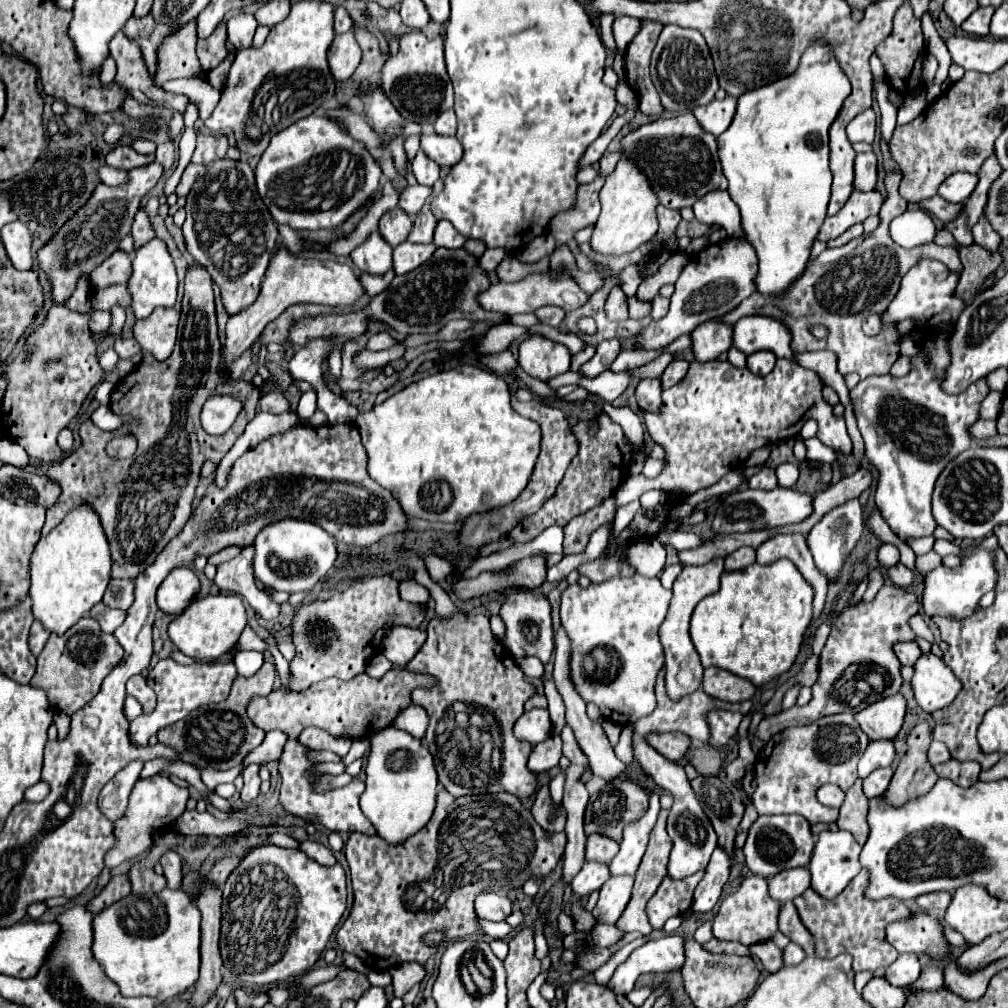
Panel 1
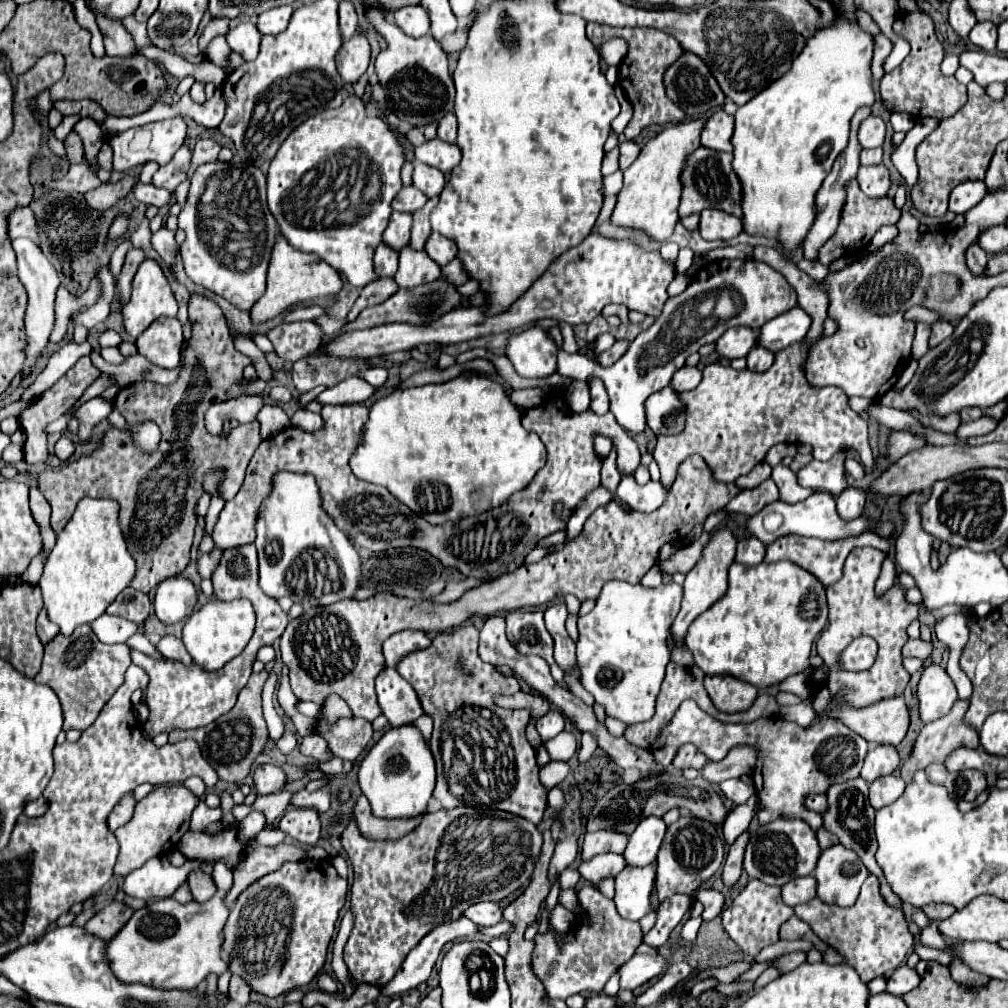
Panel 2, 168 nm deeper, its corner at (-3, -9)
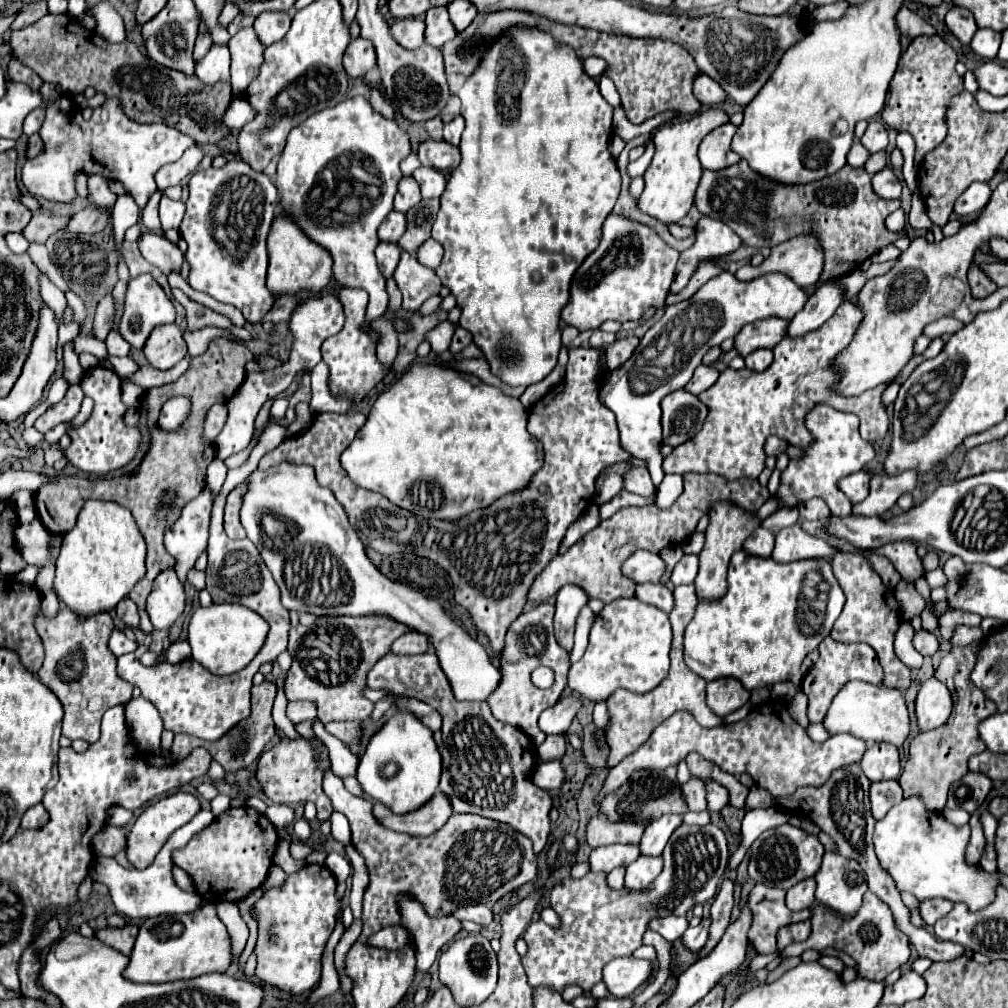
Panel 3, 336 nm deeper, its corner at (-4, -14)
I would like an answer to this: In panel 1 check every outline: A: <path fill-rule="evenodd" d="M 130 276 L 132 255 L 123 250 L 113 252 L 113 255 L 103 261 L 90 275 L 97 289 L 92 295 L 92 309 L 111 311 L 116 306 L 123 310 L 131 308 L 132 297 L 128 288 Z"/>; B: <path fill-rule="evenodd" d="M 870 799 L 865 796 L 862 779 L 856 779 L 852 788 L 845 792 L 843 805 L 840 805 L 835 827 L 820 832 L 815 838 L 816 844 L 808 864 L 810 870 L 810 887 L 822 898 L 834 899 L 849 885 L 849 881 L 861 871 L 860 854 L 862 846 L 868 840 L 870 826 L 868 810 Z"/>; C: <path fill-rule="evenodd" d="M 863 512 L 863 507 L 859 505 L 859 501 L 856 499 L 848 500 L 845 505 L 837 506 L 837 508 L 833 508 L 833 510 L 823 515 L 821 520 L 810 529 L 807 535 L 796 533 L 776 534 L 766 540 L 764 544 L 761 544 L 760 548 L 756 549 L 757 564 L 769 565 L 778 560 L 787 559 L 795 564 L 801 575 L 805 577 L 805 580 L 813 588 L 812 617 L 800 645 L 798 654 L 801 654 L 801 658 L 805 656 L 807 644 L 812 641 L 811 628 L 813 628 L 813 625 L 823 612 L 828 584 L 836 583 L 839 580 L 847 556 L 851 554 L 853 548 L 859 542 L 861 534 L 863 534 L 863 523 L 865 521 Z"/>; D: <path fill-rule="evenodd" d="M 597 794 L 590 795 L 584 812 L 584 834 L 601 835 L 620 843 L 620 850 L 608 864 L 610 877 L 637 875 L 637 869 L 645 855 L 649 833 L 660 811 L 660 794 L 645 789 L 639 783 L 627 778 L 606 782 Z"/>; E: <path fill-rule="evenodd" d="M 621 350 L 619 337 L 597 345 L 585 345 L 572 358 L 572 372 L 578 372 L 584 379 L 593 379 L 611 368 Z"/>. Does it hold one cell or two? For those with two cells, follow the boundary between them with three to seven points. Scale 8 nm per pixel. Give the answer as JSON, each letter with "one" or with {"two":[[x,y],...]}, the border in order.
{"A":{"two":[[127,283],[114,283],[97,290]]},"B":{"two":[[834,827],[846,829],[861,846]]},"C":{"two":[[806,535],[805,545],[812,557],[813,565],[828,583]]},"D":{"two":[[647,790],[648,805],[646,812],[623,830],[621,842]]},"E":{"two":[[596,345],[593,355],[578,371]]}}

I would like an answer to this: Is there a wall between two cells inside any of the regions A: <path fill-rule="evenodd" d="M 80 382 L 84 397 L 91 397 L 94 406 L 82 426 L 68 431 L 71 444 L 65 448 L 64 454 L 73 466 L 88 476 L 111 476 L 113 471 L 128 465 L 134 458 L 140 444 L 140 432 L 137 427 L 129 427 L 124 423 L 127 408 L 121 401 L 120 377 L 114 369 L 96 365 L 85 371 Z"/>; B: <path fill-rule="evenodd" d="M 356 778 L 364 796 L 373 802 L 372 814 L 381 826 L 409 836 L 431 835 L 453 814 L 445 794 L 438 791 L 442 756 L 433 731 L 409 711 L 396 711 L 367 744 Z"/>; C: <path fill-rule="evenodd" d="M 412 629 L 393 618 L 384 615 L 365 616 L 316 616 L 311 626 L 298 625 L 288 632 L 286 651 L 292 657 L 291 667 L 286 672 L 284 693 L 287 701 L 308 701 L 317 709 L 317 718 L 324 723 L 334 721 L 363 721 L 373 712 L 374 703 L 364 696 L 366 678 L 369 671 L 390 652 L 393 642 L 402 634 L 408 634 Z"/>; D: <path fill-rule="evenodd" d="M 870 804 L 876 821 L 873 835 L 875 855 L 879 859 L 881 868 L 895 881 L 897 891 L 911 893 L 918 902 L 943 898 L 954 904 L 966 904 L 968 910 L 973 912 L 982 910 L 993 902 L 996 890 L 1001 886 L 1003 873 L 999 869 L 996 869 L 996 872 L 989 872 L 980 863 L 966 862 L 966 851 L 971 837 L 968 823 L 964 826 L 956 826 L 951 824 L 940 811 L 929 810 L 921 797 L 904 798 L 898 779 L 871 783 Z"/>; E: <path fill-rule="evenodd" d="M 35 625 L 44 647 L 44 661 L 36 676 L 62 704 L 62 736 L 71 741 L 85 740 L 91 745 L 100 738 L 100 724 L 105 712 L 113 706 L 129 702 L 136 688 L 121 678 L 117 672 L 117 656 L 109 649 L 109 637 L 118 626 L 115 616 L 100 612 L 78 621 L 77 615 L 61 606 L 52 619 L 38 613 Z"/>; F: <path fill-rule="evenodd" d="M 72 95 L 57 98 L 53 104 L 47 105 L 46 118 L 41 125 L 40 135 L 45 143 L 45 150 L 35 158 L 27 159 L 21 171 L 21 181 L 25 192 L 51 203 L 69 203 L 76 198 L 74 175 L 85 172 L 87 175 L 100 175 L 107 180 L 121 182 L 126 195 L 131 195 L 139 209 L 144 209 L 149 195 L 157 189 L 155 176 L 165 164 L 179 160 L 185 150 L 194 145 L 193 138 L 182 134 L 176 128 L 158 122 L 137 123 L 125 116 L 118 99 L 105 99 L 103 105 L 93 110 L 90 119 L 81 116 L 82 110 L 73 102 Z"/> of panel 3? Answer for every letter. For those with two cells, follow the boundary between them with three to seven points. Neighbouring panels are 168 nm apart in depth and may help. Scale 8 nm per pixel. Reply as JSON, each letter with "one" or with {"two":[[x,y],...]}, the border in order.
{"A":"one","B":{"two":[[437,790],[423,805],[407,813],[394,813],[379,801],[375,800],[373,802]]},"C":"one","D":{"two":[[904,799],[890,810],[876,821]]},"E":"one","F":"one"}

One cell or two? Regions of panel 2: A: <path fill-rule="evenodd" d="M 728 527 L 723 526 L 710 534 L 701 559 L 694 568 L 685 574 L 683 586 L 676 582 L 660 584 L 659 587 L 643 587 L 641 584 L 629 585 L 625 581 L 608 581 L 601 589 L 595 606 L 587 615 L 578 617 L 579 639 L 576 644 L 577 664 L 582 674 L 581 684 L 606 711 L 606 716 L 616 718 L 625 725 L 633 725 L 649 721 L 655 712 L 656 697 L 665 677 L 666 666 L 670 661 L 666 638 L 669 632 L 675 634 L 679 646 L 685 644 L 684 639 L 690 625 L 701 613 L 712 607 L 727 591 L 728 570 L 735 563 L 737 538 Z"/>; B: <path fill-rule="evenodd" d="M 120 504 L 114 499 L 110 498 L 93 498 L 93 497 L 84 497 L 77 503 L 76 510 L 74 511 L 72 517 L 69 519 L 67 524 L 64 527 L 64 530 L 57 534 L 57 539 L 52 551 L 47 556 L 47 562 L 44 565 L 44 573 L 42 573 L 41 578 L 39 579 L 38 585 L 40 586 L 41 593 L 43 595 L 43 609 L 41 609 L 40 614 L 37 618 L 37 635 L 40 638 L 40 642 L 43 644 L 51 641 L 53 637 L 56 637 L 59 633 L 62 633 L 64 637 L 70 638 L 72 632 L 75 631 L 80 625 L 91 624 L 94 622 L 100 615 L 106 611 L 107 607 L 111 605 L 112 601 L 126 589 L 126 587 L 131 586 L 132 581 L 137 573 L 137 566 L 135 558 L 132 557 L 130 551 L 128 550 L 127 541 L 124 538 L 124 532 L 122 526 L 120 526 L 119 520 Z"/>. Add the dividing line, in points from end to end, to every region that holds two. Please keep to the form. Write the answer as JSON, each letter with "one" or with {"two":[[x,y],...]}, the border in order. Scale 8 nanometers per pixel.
{"A":{"two":[[683,586],[680,607],[675,619],[671,623],[670,630]]},"B":{"two":[[44,607],[47,616],[57,626],[59,631]]}}

